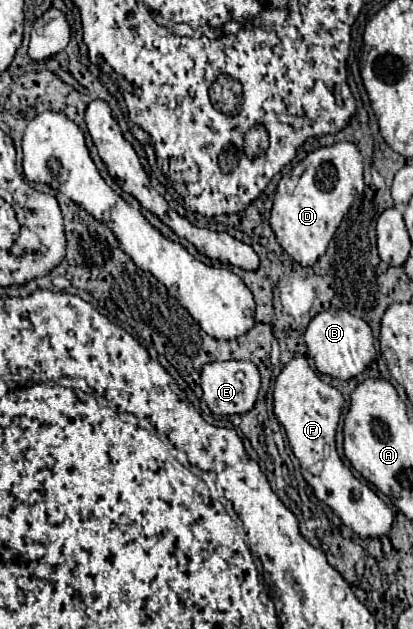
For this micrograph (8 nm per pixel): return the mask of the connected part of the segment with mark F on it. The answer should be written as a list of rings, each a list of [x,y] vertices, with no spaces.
[[[295,357],[279,373],[275,381],[273,399],[273,413],[287,433],[291,451],[297,457],[301,473],[305,481],[311,485],[315,497],[329,505],[341,519],[341,523],[359,537],[377,539],[387,535],[391,531],[393,511],[377,497],[375,491],[371,491],[367,485],[353,477],[353,473],[341,461],[335,449],[335,431],[345,405],[343,395],[335,387],[323,383],[317,377],[317,373],[309,367],[305,357]]]

